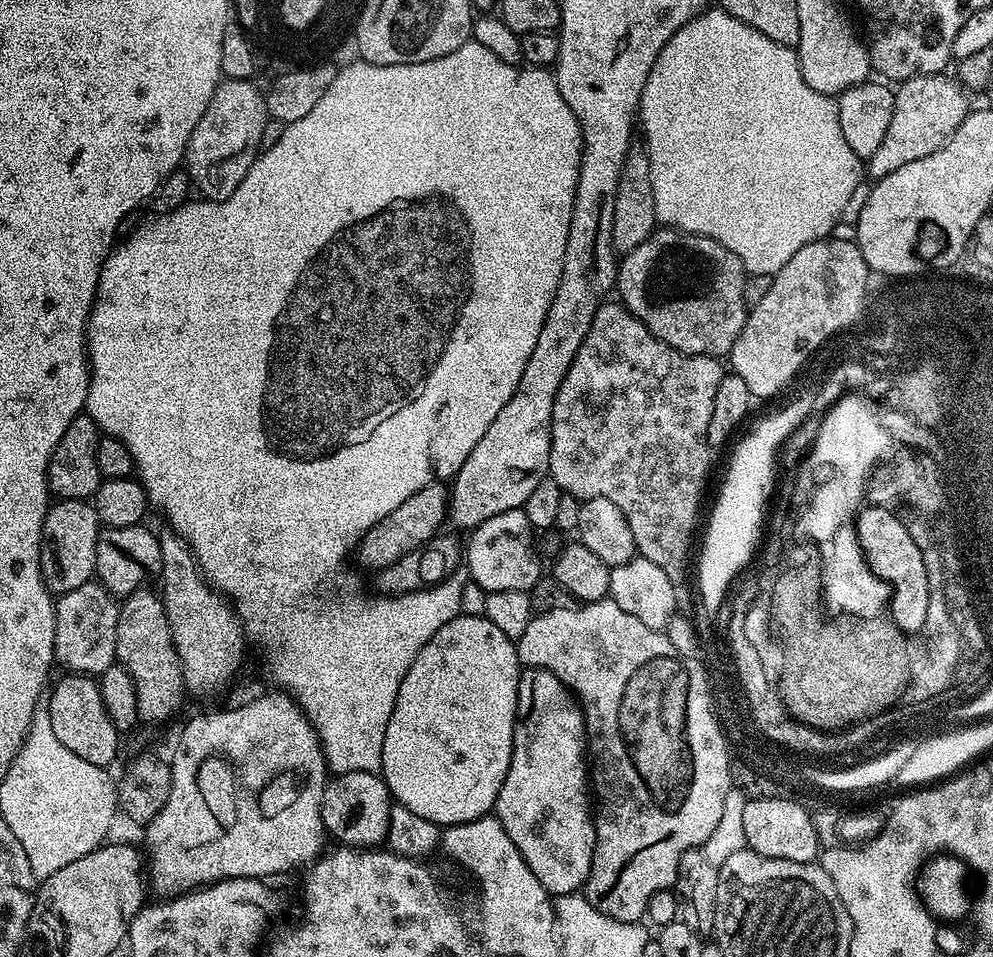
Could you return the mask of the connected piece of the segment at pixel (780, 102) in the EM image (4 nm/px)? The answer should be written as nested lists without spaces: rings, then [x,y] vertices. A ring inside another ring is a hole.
[[[712,8],[696,16],[686,26],[673,34],[670,42],[660,51],[654,67],[650,70],[644,92],[640,96],[638,109],[639,123],[644,123],[643,139],[646,141],[649,162],[652,166],[653,177],[673,176],[678,189],[684,191],[686,197],[668,198],[661,203],[664,217],[674,217],[671,225],[682,232],[690,232],[697,236],[708,236],[712,240],[724,244],[737,258],[746,265],[749,273],[773,275],[784,267],[786,262],[802,246],[812,244],[816,240],[825,239],[828,232],[836,224],[836,215],[847,206],[856,192],[856,183],[862,176],[861,161],[850,150],[846,138],[842,134],[840,119],[836,113],[837,101],[831,96],[824,96],[814,90],[802,78],[800,62],[796,59],[795,51],[754,30],[746,22],[726,14],[721,8]],[[683,210],[687,216],[679,216]]]

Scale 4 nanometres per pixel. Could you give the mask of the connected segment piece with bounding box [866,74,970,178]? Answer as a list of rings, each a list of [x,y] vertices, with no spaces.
[[[948,74],[915,76],[903,81],[895,89],[894,95],[896,101],[894,114],[890,118],[890,130],[886,130],[882,146],[878,146],[866,164],[867,175],[869,172],[872,178],[885,176],[906,166],[906,162],[934,154],[960,132],[962,122],[970,111],[969,93],[959,79],[952,77],[951,80]]]

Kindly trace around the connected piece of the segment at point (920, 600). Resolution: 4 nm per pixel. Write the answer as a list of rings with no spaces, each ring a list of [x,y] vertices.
[[[892,510],[870,511],[859,513],[856,529],[861,534],[860,545],[868,552],[868,568],[889,586],[891,623],[896,623],[904,632],[923,633],[930,620],[930,605],[925,599],[926,569],[922,564],[922,552],[911,538],[913,529],[904,525]]]

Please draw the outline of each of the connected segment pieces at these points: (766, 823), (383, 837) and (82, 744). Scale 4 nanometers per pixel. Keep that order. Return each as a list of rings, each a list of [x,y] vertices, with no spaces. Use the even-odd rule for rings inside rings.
[[[762,797],[747,799],[742,813],[743,833],[751,851],[766,858],[782,858],[799,864],[810,864],[822,852],[819,835],[815,833],[813,813],[806,810],[795,799]],[[798,803],[798,804],[796,804]]]
[[[341,772],[325,783],[320,799],[324,831],[341,845],[372,850],[388,839],[388,814],[392,809],[387,784],[374,772]]]
[[[64,674],[56,684],[52,696],[47,697],[50,710],[50,726],[66,750],[78,754],[85,762],[94,762],[94,766],[108,768],[120,752],[121,733],[116,731],[106,706],[102,706],[102,694],[99,683],[87,674]]]

